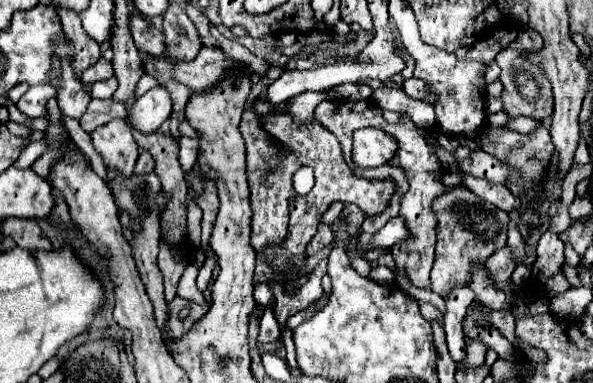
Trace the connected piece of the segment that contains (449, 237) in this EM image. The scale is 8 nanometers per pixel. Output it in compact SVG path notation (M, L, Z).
M448 187L442 195L432 201L432 213L438 219L436 233L436 261L432 265L432 291L438 295L448 295L452 289L466 287L472 277L474 263L484 263L494 251L506 245L506 229L510 217L496 205L480 199L468 187Z

